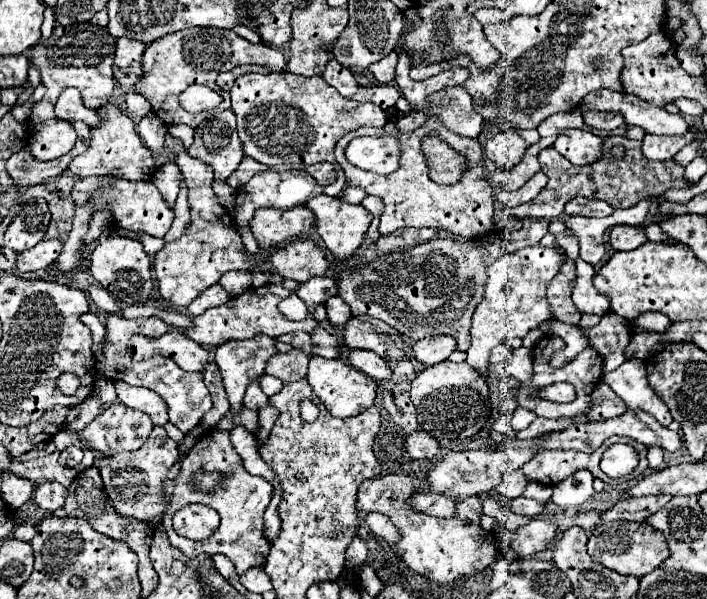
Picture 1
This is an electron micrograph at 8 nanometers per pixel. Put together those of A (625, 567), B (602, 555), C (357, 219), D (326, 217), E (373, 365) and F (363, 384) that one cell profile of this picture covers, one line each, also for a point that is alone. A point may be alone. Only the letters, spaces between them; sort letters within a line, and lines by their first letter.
A B
C D
E
F

